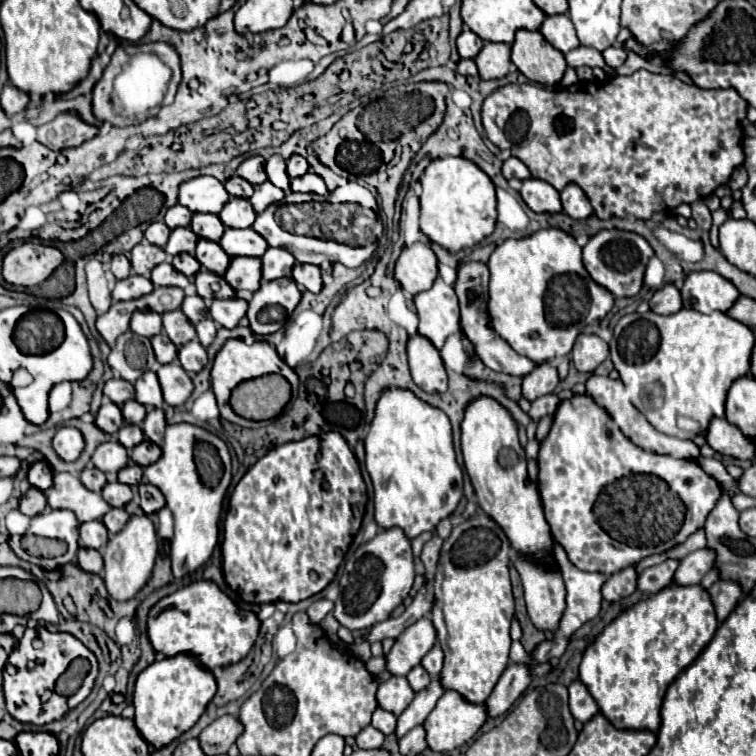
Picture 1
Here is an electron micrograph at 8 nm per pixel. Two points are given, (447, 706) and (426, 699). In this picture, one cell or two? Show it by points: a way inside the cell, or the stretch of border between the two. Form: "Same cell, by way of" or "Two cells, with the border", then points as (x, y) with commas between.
Two cells, with the border (423, 725), (425, 718), (431, 713), (431, 710), (434, 710), (435, 704), (437, 704), (445, 690)

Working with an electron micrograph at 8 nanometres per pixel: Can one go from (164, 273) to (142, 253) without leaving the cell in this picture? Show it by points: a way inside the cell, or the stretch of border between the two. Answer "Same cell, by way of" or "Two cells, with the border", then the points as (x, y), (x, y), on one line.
Two cells, with the border (150, 277), (151, 272), (153, 271), (153, 268), (155, 268), (155, 266), (158, 266), (159, 264), (161, 264), (161, 262), (166, 262), (170, 259)

